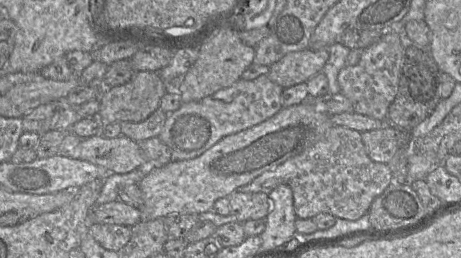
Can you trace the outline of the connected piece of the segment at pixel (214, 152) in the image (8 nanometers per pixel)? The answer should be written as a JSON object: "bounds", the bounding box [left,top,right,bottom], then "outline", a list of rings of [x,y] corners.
{"bounds":[138,101,332,219],"outline":[[[307,101],[282,108],[264,122],[228,135],[206,150],[200,156],[170,161],[161,167],[147,168],[138,186],[143,195],[142,219],[162,219],[170,214],[204,214],[211,211],[216,200],[228,197],[238,187],[249,184],[262,173],[272,170],[291,157],[294,157],[320,139],[332,126],[331,115],[316,111]]]}

